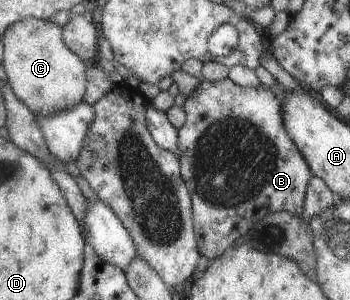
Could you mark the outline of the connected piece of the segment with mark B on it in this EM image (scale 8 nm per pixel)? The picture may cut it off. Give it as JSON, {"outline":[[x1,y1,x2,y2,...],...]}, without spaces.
{"outline":[[228,78,200,83,185,97,185,122,178,130,177,154,180,173,193,191,193,227,197,227,197,248,200,255,213,260,224,254,230,245,253,223,267,213,285,212,303,216,304,193,312,171,307,161,289,139,281,121,280,101,267,87,238,87]]}

